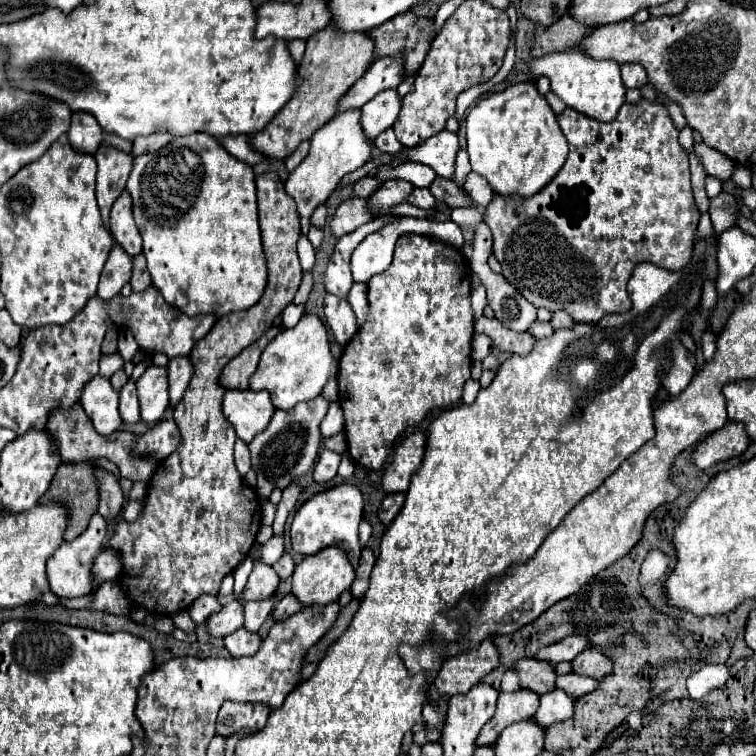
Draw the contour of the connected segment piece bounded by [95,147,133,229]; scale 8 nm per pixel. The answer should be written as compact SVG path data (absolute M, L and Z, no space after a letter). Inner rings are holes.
M99 147L95 153L97 159L97 201L101 209L101 219L105 227L109 229L109 211L119 193L125 187L127 175L131 171L133 155L131 153L121 153L117 149L109 147Z

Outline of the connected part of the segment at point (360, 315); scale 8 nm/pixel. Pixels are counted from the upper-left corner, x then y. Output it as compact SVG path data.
M355 282L349 292L348 302L356 315L358 325L361 326L369 310L367 302L367 285Z

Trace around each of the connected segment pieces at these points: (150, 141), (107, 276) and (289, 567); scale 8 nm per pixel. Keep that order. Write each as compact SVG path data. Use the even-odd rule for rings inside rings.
M149 135L149 137L137 137L133 141L133 155L143 155L143 153L153 153L161 147L165 147L173 137L171 135Z
M115 243L101 271L97 295L105 301L115 297L121 291L121 287L131 279L131 269L133 269L133 257L129 257L127 251L119 243Z
M287 553L273 565L273 569L277 571L277 575L279 575L281 579L287 579L287 577L293 573L293 567L295 567L295 565L293 565L293 559L291 559Z

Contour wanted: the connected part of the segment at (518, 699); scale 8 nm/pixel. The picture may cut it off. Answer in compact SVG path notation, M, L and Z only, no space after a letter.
M521 689L517 693L501 693L497 699L497 711L491 723L483 727L483 735L479 735L479 745L495 743L499 733L517 721L531 719L539 709L539 695L529 689Z

